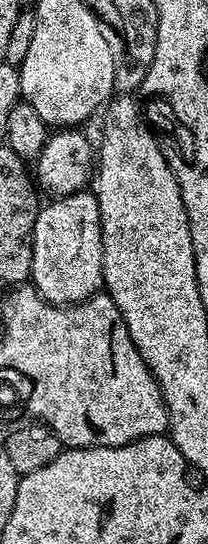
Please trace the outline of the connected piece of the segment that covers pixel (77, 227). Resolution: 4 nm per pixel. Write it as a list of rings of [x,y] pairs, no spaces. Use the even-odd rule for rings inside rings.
[[[90,189],[64,194],[40,209],[31,237],[33,260],[30,285],[54,306],[74,306],[86,302],[104,289],[101,212]]]

